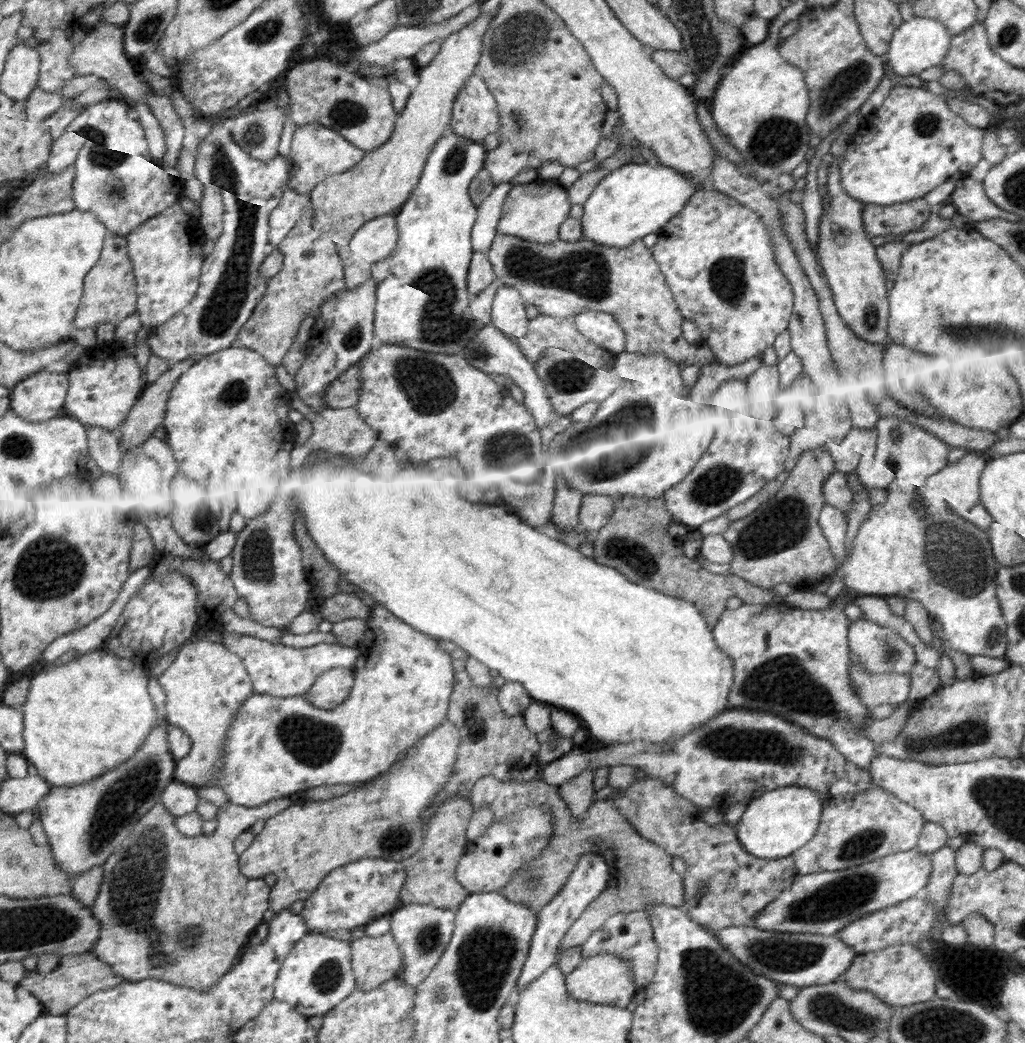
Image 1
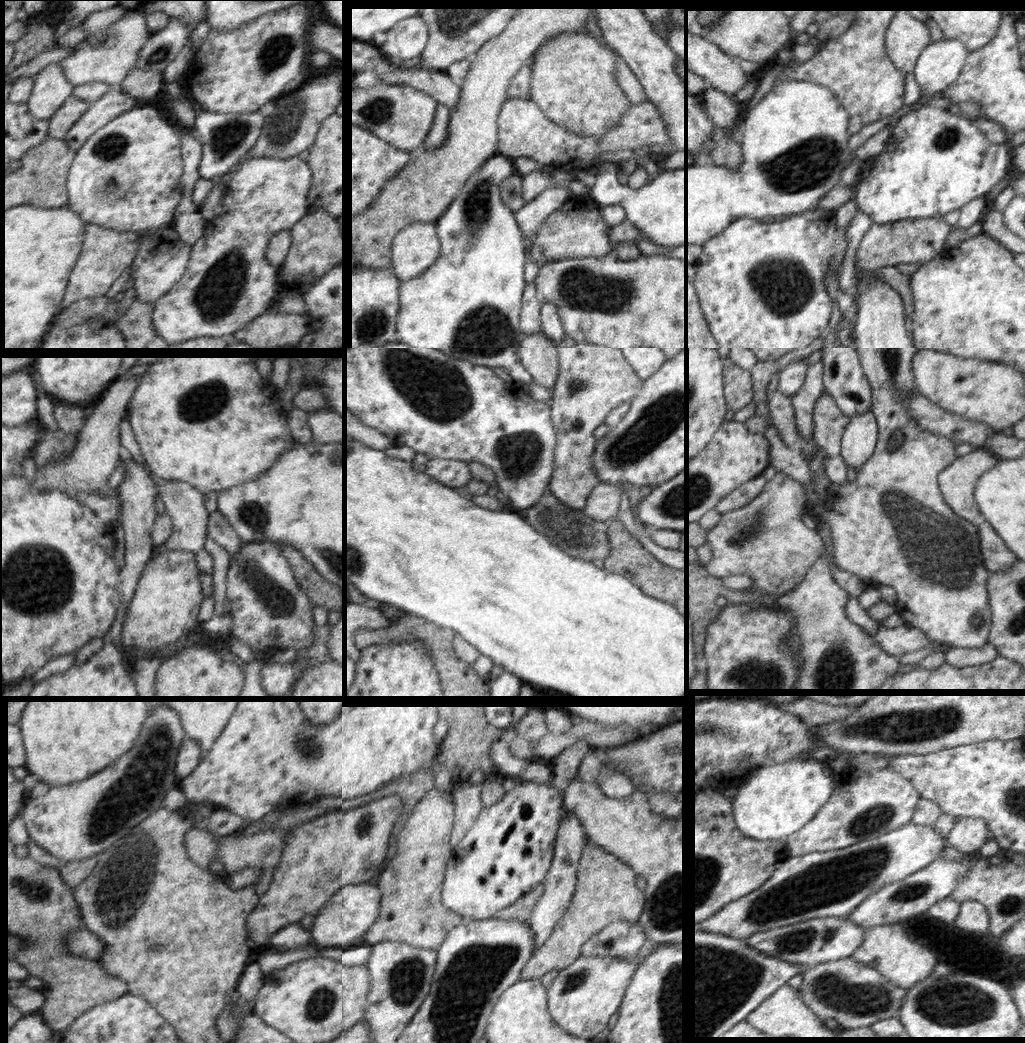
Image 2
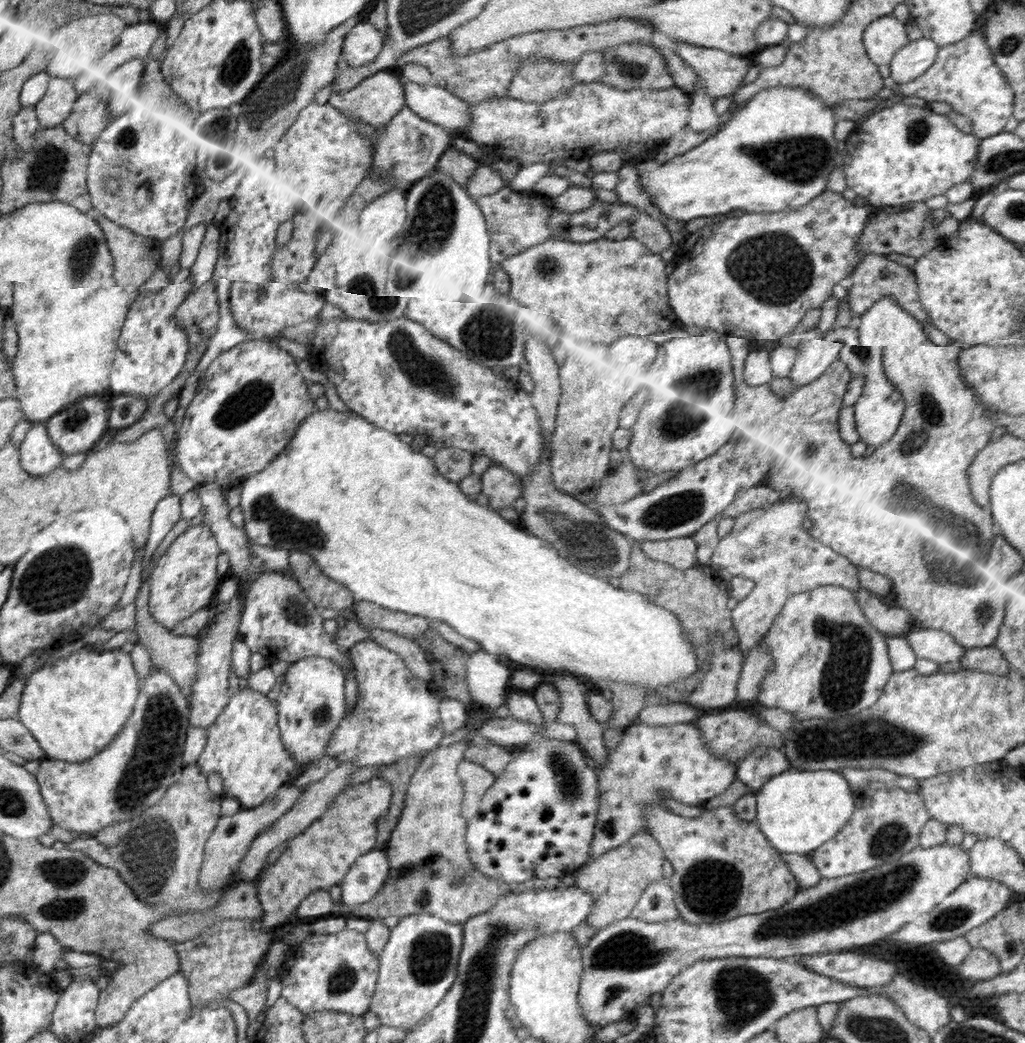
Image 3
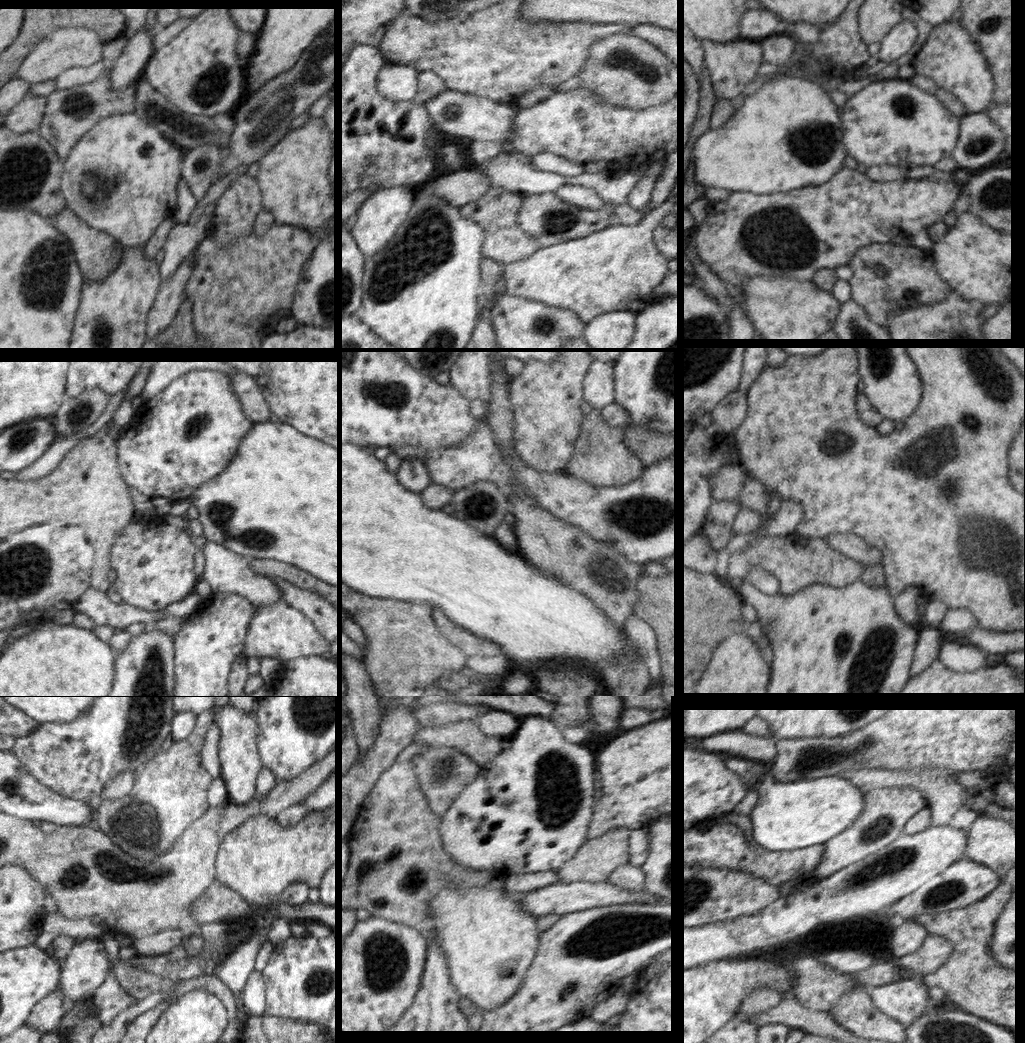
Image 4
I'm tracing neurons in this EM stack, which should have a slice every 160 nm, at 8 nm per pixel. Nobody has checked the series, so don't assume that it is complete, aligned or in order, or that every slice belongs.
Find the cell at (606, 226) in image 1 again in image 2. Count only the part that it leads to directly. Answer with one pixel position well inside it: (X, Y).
(794, 146)

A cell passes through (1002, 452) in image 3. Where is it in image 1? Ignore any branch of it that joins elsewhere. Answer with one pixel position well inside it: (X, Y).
(956, 489)

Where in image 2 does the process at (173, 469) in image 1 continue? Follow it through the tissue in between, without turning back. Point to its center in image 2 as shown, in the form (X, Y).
(137, 497)

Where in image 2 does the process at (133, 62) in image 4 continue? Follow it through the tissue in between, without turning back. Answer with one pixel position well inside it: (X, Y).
(114, 103)

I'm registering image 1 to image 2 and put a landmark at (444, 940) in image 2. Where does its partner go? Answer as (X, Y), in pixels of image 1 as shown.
(466, 909)

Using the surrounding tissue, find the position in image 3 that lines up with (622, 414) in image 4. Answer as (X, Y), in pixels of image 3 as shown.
(655, 434)

